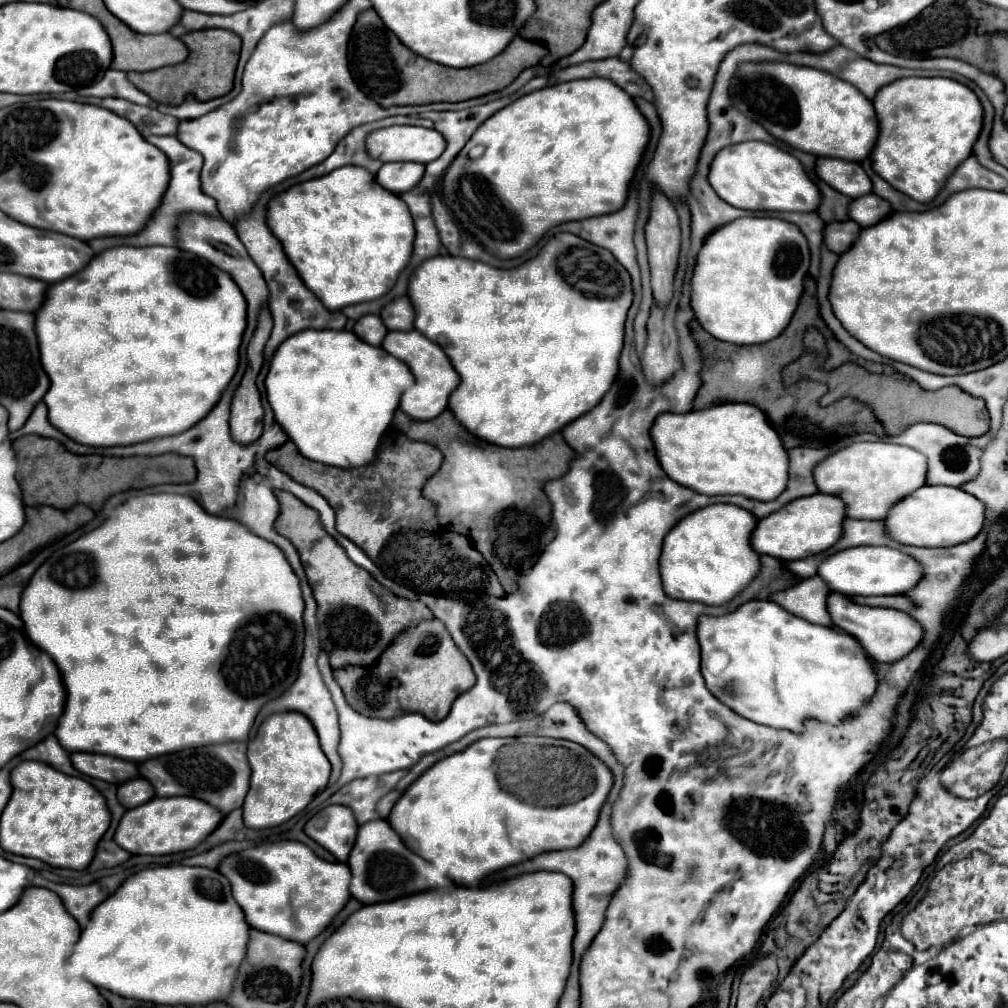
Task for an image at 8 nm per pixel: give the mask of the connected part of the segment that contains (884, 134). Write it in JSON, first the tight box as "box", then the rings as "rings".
{"box":[869,78,983,202],"rings":[[[903,78],[883,86],[873,106],[879,120],[879,136],[869,156],[873,170],[913,200],[931,202],[951,172],[971,156],[983,122],[979,98],[951,78]]]}

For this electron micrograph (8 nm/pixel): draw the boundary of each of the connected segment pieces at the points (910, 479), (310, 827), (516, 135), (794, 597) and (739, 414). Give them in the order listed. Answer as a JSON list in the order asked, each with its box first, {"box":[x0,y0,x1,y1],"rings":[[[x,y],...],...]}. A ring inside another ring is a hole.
[{"box":[815,442,927,520],"rings":[[[853,442],[815,466],[815,484],[819,492],[841,498],[849,518],[883,520],[895,502],[925,486],[925,474],[927,460],[921,452],[889,442]]]},{"box":[305,804,359,862],"rings":[[[335,804],[323,808],[321,814],[327,816],[327,824],[323,828],[315,828],[315,822],[309,820],[305,824],[305,834],[313,838],[319,846],[329,850],[339,862],[347,862],[359,828],[353,812],[347,806]]]},{"box":[443,78,649,258],"rings":[[[585,78],[585,80],[571,80],[571,82],[547,86],[547,88],[541,88],[541,90],[535,90],[535,92],[529,92],[529,94],[517,98],[509,106],[495,112],[495,116],[489,116],[481,124],[481,128],[477,128],[475,136],[465,144],[465,148],[459,152],[459,156],[455,156],[455,160],[447,168],[447,174],[443,176],[443,200],[449,206],[449,210],[455,214],[455,218],[461,222],[461,226],[467,232],[471,232],[485,246],[487,252],[491,252],[493,256],[499,256],[499,258],[515,258],[515,256],[523,254],[525,250],[529,250],[531,246],[535,246],[549,228],[553,228],[561,222],[583,220],[587,216],[601,216],[607,212],[617,212],[625,204],[629,182],[633,180],[635,168],[641,162],[647,142],[649,142],[649,124],[647,124],[645,116],[637,110],[633,98],[627,92],[619,90],[617,84],[611,84],[611,80]],[[479,144],[485,146],[485,152],[483,152],[483,156],[471,160],[467,152],[469,152],[469,148],[479,146]]]},{"box":[769,578,831,626],"rings":[[[807,578],[791,588],[773,592],[769,600],[785,608],[787,612],[811,622],[811,624],[821,624],[821,626],[831,626],[831,618],[827,614],[827,600],[829,588],[827,584],[819,578]]]},{"box":[651,402,787,502],"rings":[[[727,402],[709,406],[705,410],[691,410],[687,414],[663,412],[651,426],[651,440],[655,444],[655,456],[659,456],[659,464],[667,472],[667,476],[699,494],[741,494],[753,500],[767,502],[775,500],[783,492],[783,488],[787,488],[787,450],[783,448],[777,432],[767,424],[765,414],[753,404]]]}]

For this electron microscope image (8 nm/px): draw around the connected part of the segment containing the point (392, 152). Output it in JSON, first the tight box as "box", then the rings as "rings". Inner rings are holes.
{"box":[365,126,445,162],"rings":[[[389,126],[373,130],[365,138],[371,158],[381,162],[421,162],[437,160],[445,148],[443,136],[421,126]]]}

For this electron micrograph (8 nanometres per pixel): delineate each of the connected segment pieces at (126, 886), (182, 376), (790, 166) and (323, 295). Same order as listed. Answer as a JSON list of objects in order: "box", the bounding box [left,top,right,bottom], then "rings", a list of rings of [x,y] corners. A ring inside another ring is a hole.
[{"box":[71,866,249,1004],"rings":[[[157,866],[157,868],[139,870],[133,876],[129,876],[115,890],[115,894],[111,894],[107,900],[103,900],[91,912],[89,924],[81,932],[81,938],[77,940],[77,944],[73,946],[71,962],[75,962],[73,966],[79,970],[79,974],[83,978],[87,978],[87,982],[91,982],[97,990],[105,988],[105,990],[115,992],[115,994],[125,996],[125,998],[147,1000],[147,1002],[157,1002],[157,1004],[209,1004],[213,1000],[223,1002],[229,996],[229,992],[233,988],[233,982],[235,982],[237,968],[239,968],[241,960],[245,958],[247,940],[249,940],[249,924],[245,922],[243,910],[233,900],[229,882],[217,870],[211,870],[211,868],[193,868],[193,866]]]},{"box":[35,246,247,446],"rings":[[[117,246],[103,250],[97,254],[83,272],[77,272],[71,276],[71,280],[61,280],[59,284],[49,284],[43,300],[43,308],[35,312],[35,334],[39,340],[39,352],[41,352],[41,364],[51,380],[51,388],[47,390],[43,402],[49,408],[49,422],[59,428],[63,434],[73,438],[79,444],[87,446],[125,446],[125,444],[137,444],[143,440],[151,440],[157,436],[171,436],[179,434],[187,428],[191,428],[195,422],[199,422],[219,400],[221,392],[231,382],[237,364],[239,364],[239,346],[241,336],[245,330],[245,310],[247,304],[243,300],[243,294],[239,288],[235,288],[235,282],[227,272],[219,272],[213,264],[207,264],[207,260],[185,252],[177,246],[147,246],[147,248],[135,248],[135,246]]]},{"box":[711,142,821,212],"rings":[[[741,142],[723,148],[711,162],[711,186],[727,204],[745,210],[785,210],[813,212],[821,202],[821,192],[807,178],[801,162],[789,152],[769,142]]]},{"box":[267,166,415,310],"rings":[[[343,166],[275,194],[267,202],[267,226],[283,244],[283,250],[291,264],[295,264],[303,284],[307,284],[307,288],[311,288],[311,292],[315,292],[315,296],[319,296],[319,300],[323,300],[331,310],[367,302],[363,298],[375,300],[387,294],[399,272],[407,266],[411,244],[415,240],[415,226],[403,200],[381,188],[375,176],[359,166]]]}]

